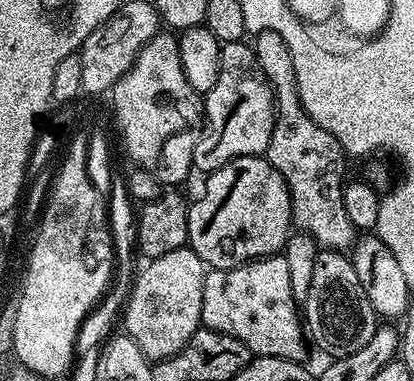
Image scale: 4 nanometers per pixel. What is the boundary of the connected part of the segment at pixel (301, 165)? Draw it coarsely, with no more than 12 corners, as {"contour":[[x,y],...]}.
{"contour":[[277,32],[253,49],[275,98],[265,157],[285,180],[292,223],[350,251],[341,143],[305,112]]}

